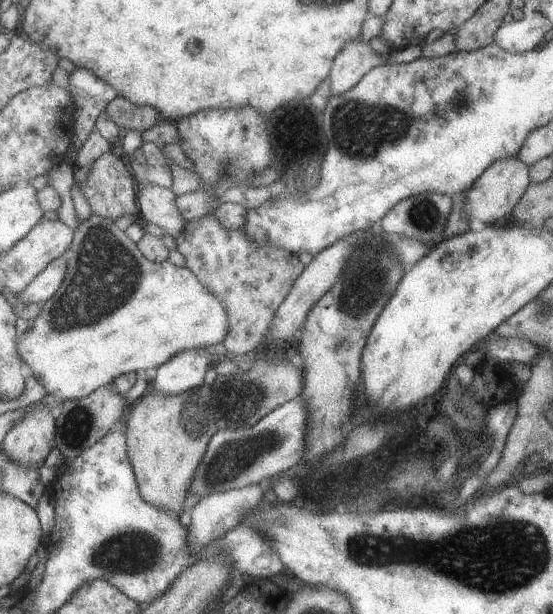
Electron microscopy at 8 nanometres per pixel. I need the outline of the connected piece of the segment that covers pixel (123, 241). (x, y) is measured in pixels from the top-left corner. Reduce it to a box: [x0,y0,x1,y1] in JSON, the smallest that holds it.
[18,214,231,400]

